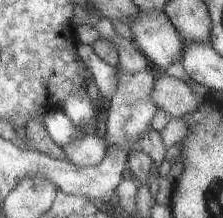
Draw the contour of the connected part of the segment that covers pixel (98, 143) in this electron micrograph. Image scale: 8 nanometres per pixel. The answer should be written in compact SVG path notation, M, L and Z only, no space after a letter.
M96 133L82 134L64 145L61 150L64 157L60 160L78 167L90 167L104 159L107 148L105 134L97 136Z

